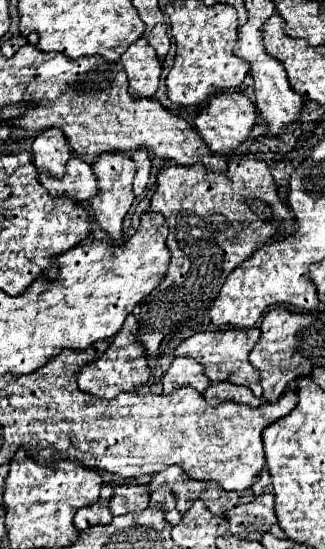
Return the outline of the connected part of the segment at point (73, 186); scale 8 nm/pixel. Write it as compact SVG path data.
M71 157L67 163L67 171L63 179L53 179L51 175L39 175L41 185L51 193L51 197L67 195L75 201L87 201L89 197L97 195L97 179L83 159Z

